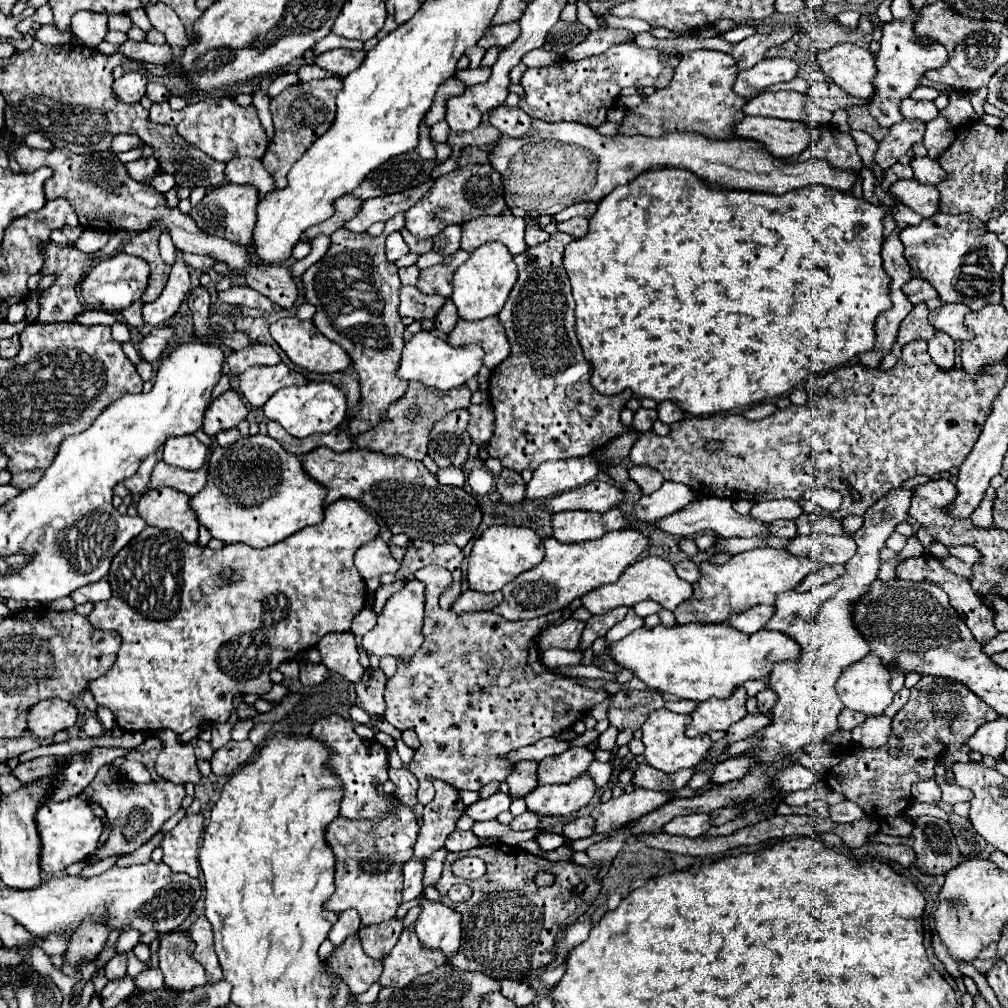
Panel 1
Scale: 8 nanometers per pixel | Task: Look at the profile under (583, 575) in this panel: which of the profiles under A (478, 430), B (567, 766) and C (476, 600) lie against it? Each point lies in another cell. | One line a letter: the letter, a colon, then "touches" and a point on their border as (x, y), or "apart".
A: apart
B: apart
C: touches (500, 602)

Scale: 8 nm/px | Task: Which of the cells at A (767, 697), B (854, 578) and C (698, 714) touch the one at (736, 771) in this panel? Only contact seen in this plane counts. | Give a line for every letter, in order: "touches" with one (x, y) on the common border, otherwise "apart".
A: apart
B: touches (754, 759)
C: apart

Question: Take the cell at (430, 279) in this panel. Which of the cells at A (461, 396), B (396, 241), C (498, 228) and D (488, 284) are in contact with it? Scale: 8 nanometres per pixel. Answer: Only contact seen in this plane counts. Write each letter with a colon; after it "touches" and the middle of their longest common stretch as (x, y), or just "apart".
A: apart
B: apart
C: touches (464, 250)
D: touches (454, 274)

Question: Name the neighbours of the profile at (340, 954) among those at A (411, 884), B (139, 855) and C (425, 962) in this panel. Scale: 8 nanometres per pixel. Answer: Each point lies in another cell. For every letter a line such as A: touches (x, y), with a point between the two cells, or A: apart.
A: apart
B: apart
C: touches (382, 969)

